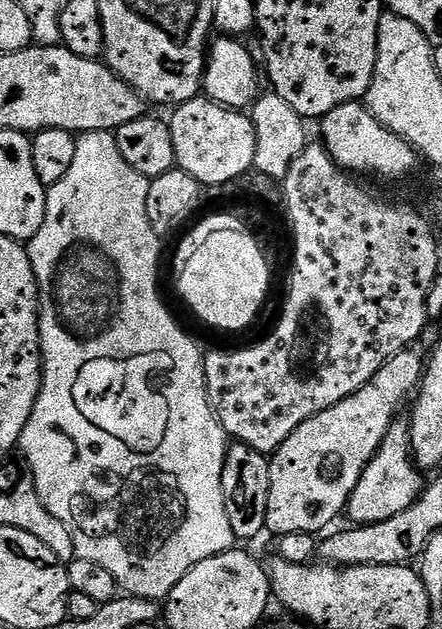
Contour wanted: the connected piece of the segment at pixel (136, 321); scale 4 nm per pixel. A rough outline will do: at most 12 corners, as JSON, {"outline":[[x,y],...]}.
{"outline":[[80,144],[26,246],[18,450],[76,557],[163,600],[233,549],[149,179]]}

